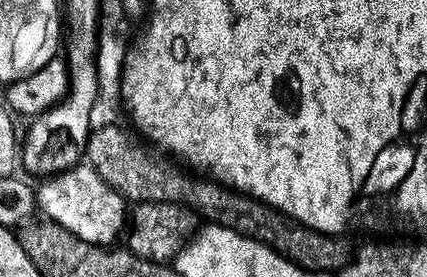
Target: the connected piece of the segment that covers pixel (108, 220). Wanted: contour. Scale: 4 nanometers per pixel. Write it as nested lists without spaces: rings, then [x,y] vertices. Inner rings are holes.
[[[88,164],[73,166],[62,174],[47,177],[46,182],[36,190],[36,206],[42,210],[49,221],[68,228],[80,240],[88,240],[88,244],[108,246],[117,243],[120,235],[128,226],[128,203],[116,188],[112,188]]]

